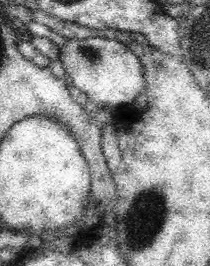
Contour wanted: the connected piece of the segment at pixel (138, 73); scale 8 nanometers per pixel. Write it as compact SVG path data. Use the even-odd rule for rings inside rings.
M86 37L68 39L60 47L58 60L64 65L69 82L87 94L89 107L107 107L114 112L119 107L135 103L137 97L145 93L145 69L139 56L131 48L117 39L107 37Z

